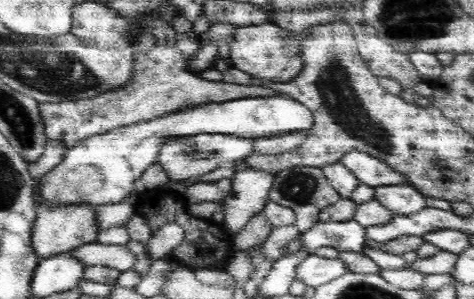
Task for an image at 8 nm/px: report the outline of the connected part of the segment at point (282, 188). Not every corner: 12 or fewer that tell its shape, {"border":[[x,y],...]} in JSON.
{"border":[[318,167],[276,173],[269,201],[294,211],[300,233],[341,199]]}

